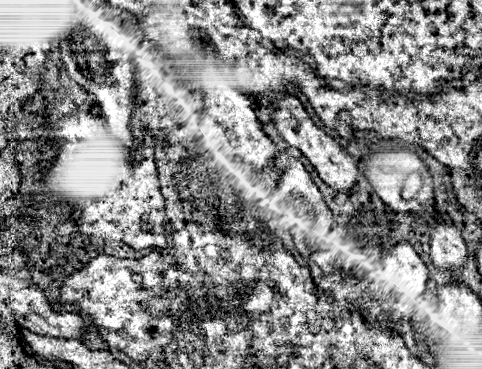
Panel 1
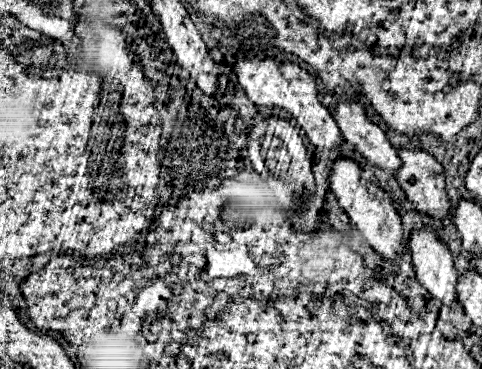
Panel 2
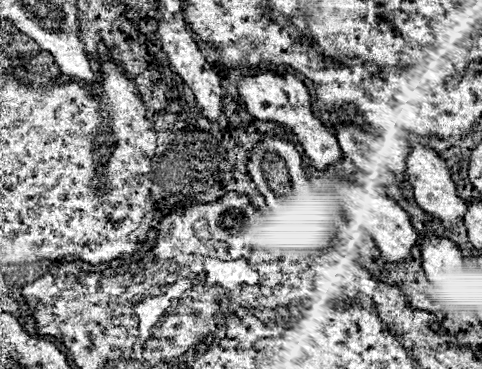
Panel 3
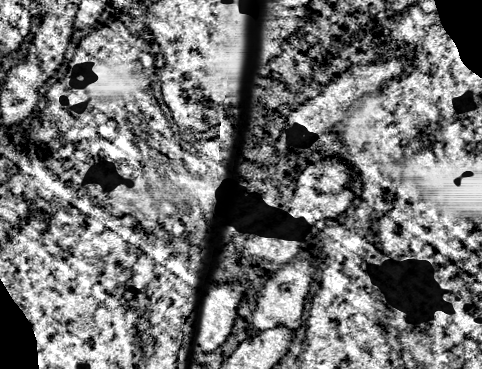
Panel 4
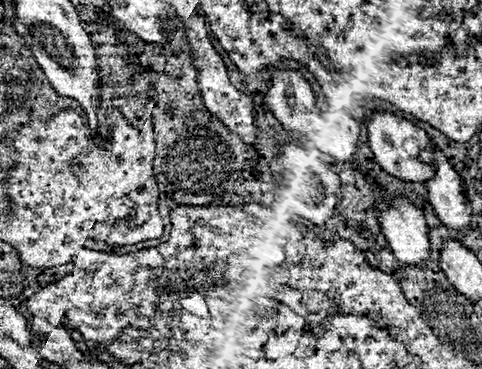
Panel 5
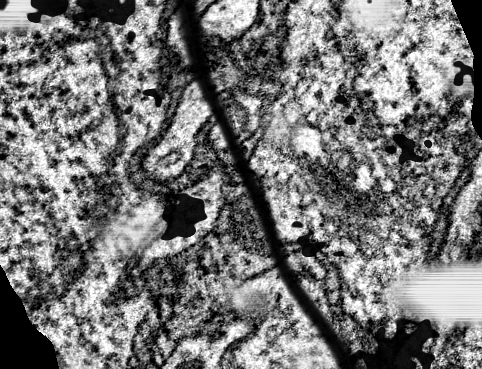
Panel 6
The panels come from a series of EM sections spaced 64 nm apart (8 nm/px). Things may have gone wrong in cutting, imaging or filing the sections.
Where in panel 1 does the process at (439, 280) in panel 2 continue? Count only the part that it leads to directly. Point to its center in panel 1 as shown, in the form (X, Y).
(462, 308)

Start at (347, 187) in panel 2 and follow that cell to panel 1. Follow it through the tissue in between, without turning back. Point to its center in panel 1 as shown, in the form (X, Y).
(404, 273)

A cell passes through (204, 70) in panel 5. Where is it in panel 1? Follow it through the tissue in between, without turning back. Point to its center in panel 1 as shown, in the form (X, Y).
(232, 117)

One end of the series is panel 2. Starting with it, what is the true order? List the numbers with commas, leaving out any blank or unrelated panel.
2, 3, 4, 5, 6, 1

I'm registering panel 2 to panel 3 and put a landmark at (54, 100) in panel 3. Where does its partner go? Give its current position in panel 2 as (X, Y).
(58, 92)

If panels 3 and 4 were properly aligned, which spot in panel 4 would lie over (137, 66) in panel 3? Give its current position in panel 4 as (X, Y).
(321, 41)

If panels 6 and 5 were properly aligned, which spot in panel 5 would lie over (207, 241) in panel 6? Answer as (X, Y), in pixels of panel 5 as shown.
(202, 110)

